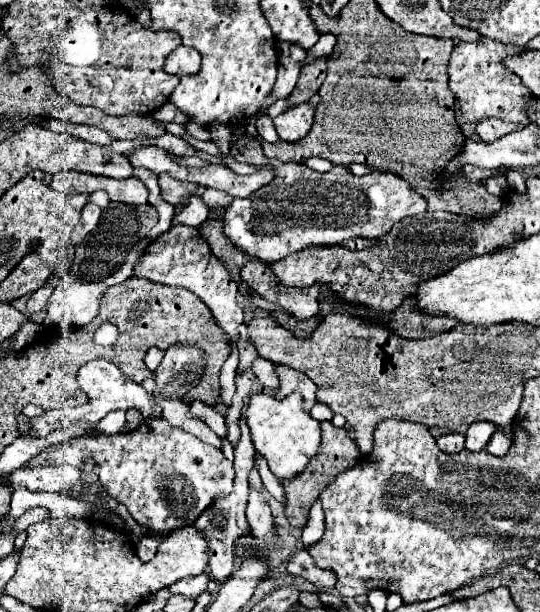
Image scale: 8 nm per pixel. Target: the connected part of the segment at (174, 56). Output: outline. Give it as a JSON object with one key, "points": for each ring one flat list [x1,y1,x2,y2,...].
{"points":[[181,44,179,48,175,48,165,58,165,66,163,68,165,68,165,72,177,74,177,76,199,72,199,68,201,68,201,54,195,48,189,48,189,46]]}

